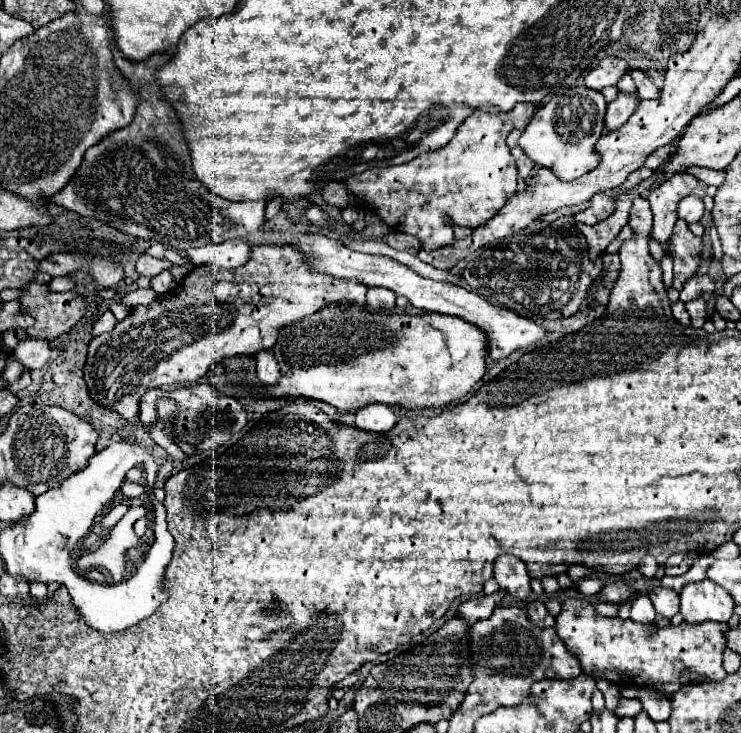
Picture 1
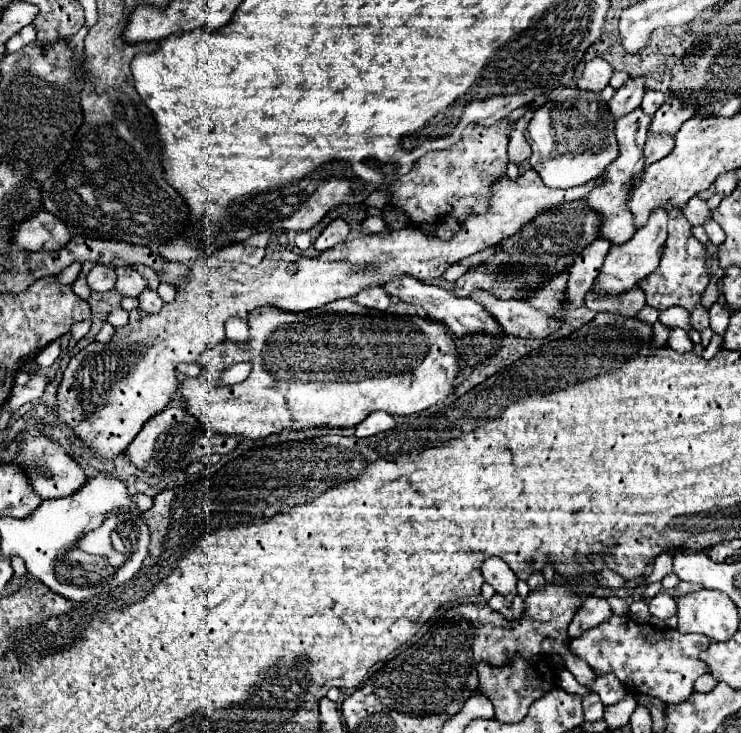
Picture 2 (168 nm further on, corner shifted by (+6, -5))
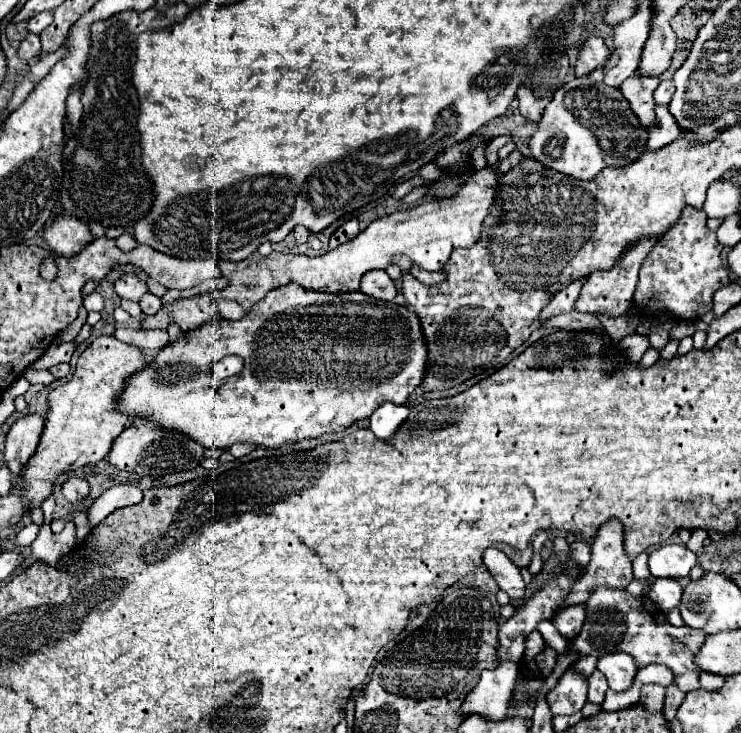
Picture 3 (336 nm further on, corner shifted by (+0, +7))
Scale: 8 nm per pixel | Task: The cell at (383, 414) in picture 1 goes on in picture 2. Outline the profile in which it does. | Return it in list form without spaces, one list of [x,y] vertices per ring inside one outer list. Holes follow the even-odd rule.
[[[373,412],[361,424],[355,426],[355,436],[357,438],[369,438],[369,436],[375,436],[375,434],[391,430],[391,428],[395,428],[393,416],[389,416],[385,412]]]

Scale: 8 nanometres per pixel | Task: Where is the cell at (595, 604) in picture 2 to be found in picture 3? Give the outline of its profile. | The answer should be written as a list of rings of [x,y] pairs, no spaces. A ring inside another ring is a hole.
[[[575,604],[571,608],[563,608],[563,612],[557,612],[551,622],[555,624],[555,628],[563,636],[567,636],[567,640],[571,640],[579,634],[579,630],[585,622],[585,614],[587,614],[587,606],[585,604]]]

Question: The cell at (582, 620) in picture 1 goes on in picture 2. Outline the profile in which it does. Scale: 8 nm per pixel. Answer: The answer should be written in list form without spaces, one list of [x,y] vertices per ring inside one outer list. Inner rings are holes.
[[[615,614],[569,642],[575,655],[591,662],[597,672],[613,672],[629,690],[655,696],[665,704],[681,704],[693,694],[693,682],[707,672],[707,666],[699,660],[701,650],[707,650],[707,646],[709,640],[701,634],[655,628],[653,624],[635,622],[631,616]]]

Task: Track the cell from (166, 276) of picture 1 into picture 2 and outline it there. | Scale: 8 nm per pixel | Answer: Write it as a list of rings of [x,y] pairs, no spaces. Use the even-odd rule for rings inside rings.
[[[145,290],[141,296],[139,296],[139,308],[145,310],[145,312],[151,312],[151,314],[157,314],[161,308],[163,308],[163,302],[159,298],[157,292],[153,290]]]

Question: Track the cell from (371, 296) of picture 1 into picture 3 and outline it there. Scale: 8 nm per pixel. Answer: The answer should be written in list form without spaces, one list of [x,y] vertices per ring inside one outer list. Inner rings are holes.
[[[371,270],[361,280],[361,292],[377,300],[393,300],[397,296],[395,282],[385,270]]]

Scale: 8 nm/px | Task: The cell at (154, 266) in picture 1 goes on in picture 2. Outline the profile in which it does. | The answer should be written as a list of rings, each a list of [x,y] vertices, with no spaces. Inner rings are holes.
[[[113,268],[113,270],[117,274],[115,290],[121,296],[133,296],[133,298],[137,298],[147,288],[145,278],[141,274],[137,274],[135,270],[131,270],[131,268]]]

